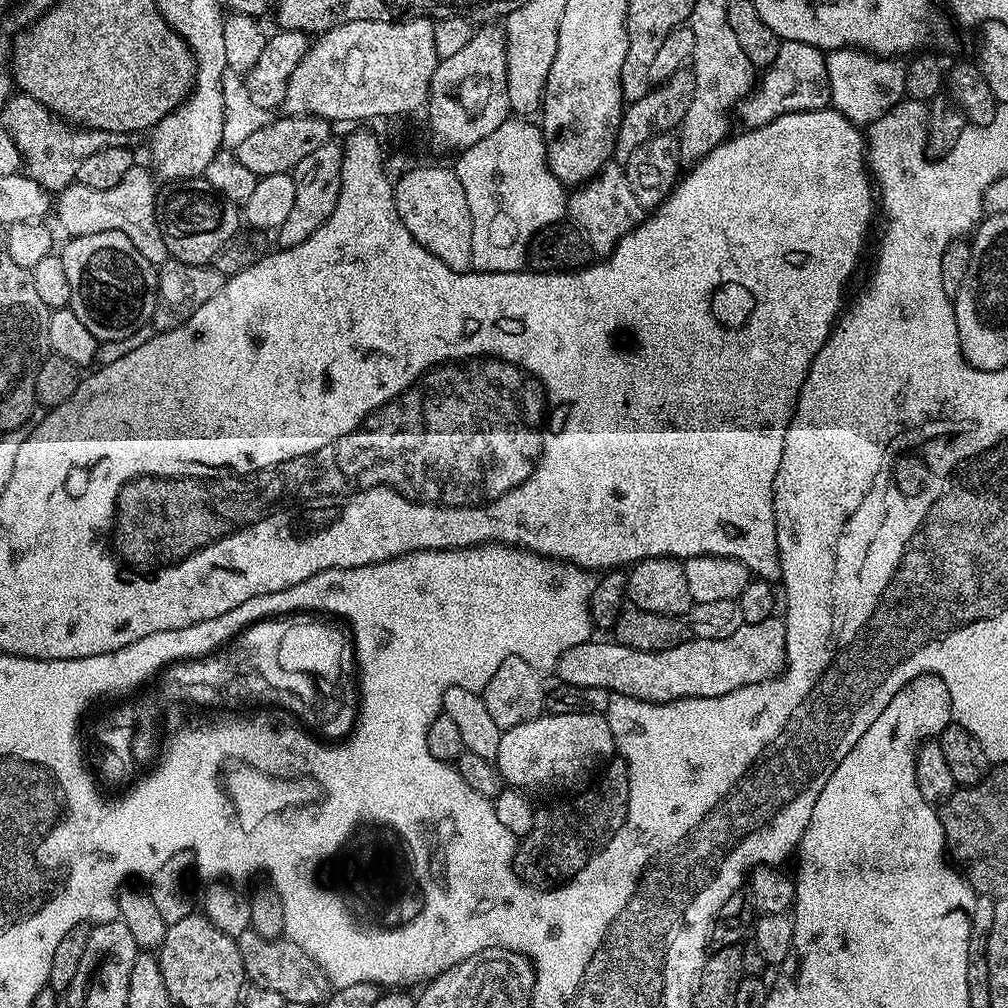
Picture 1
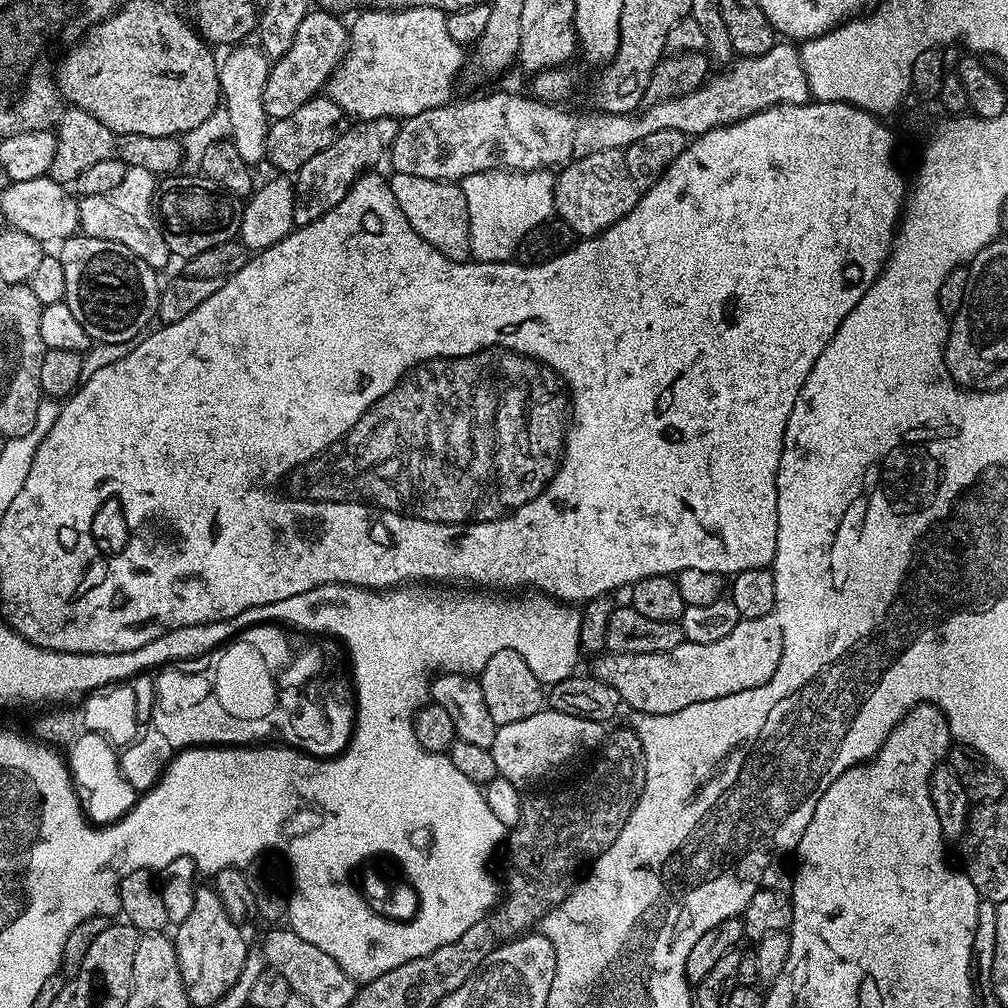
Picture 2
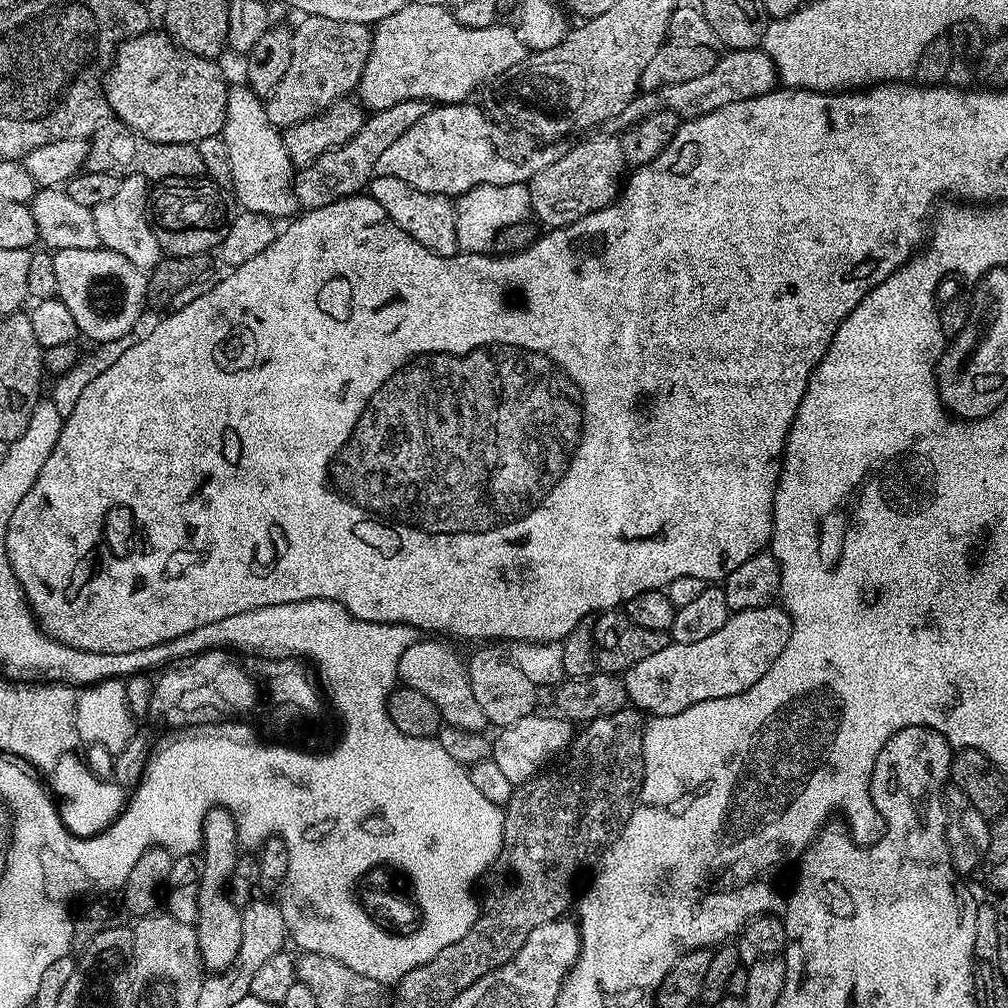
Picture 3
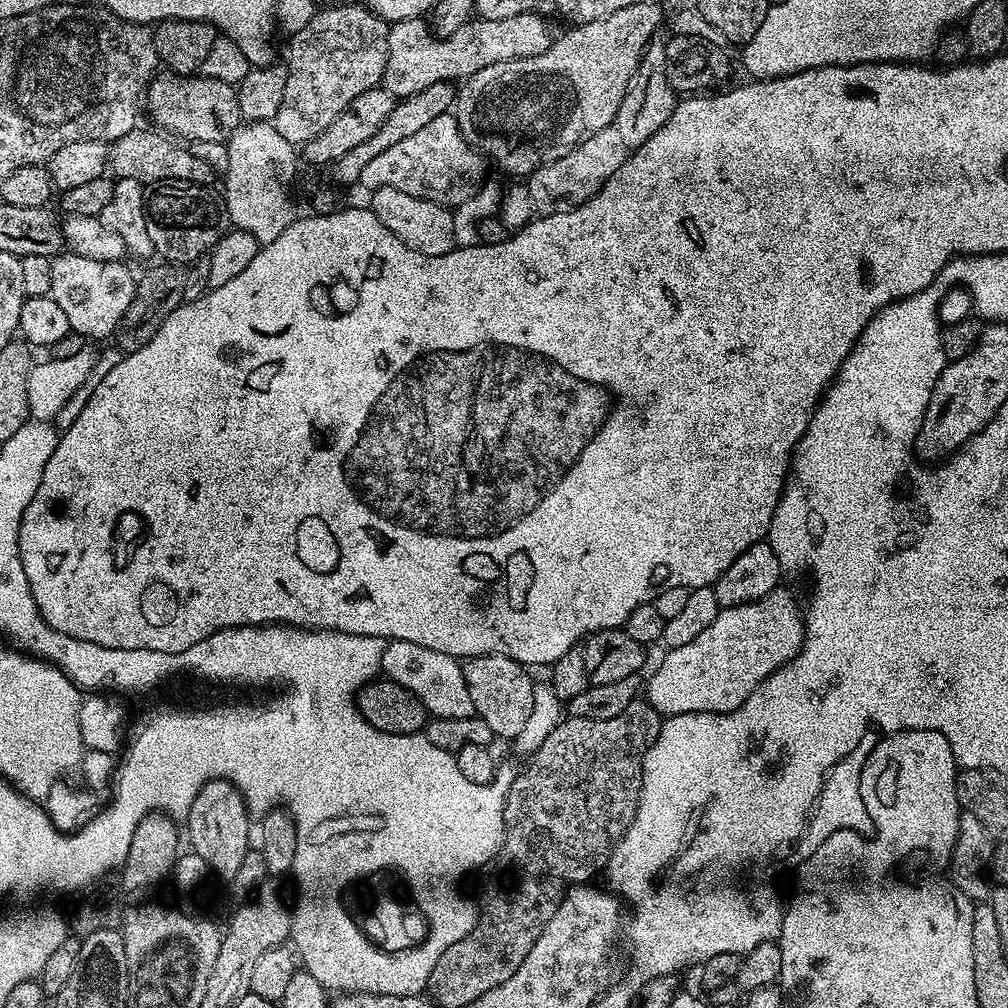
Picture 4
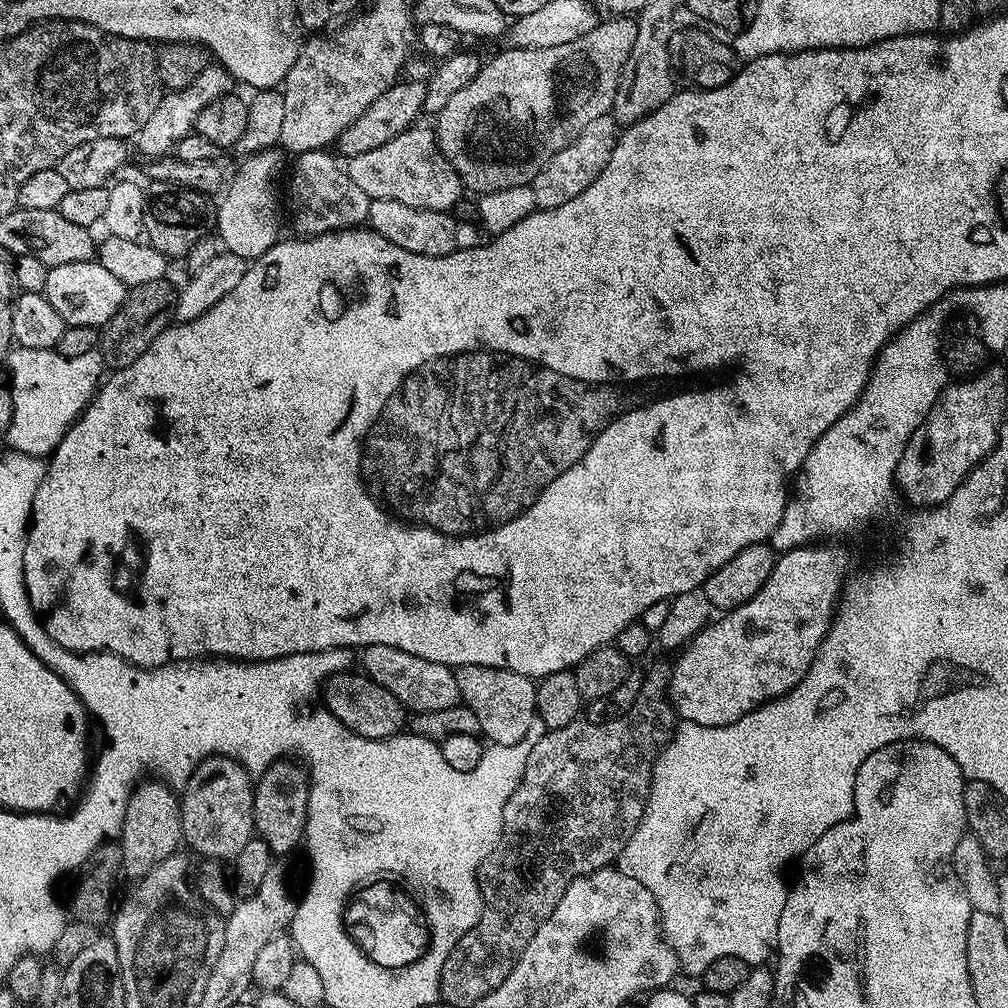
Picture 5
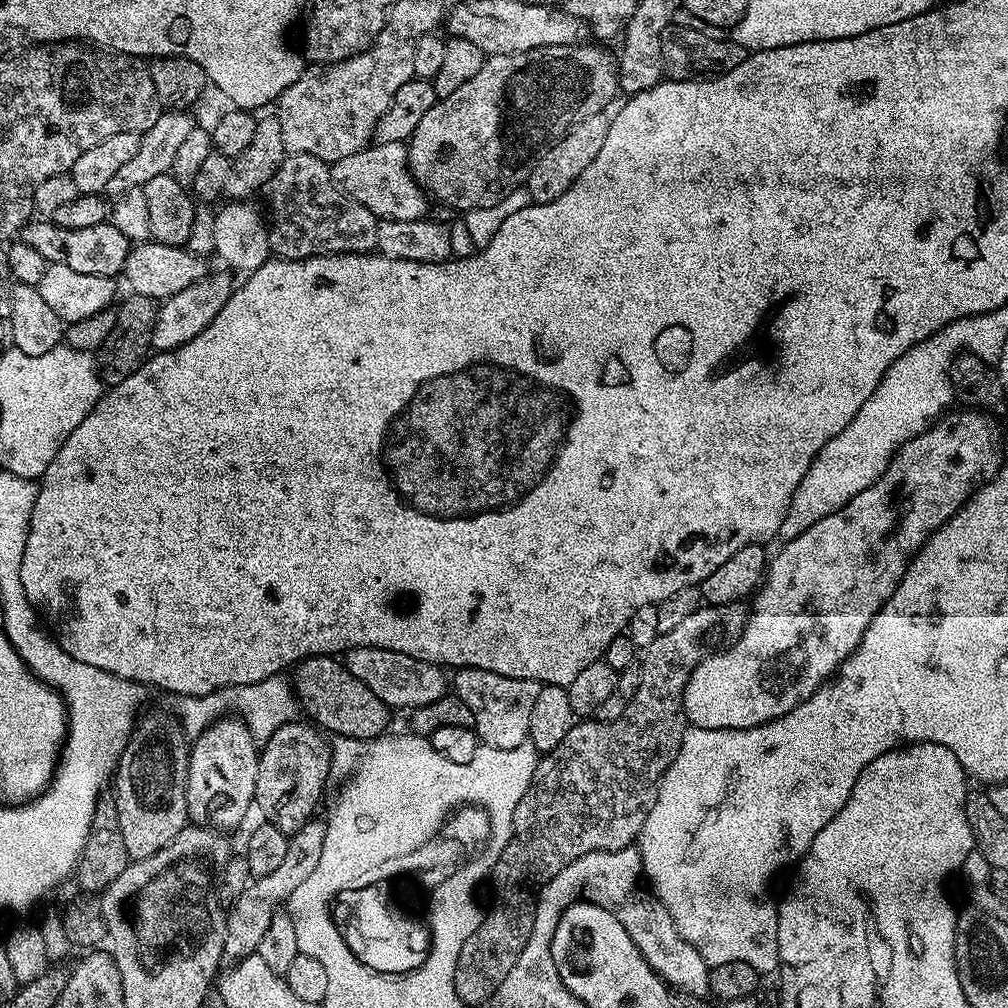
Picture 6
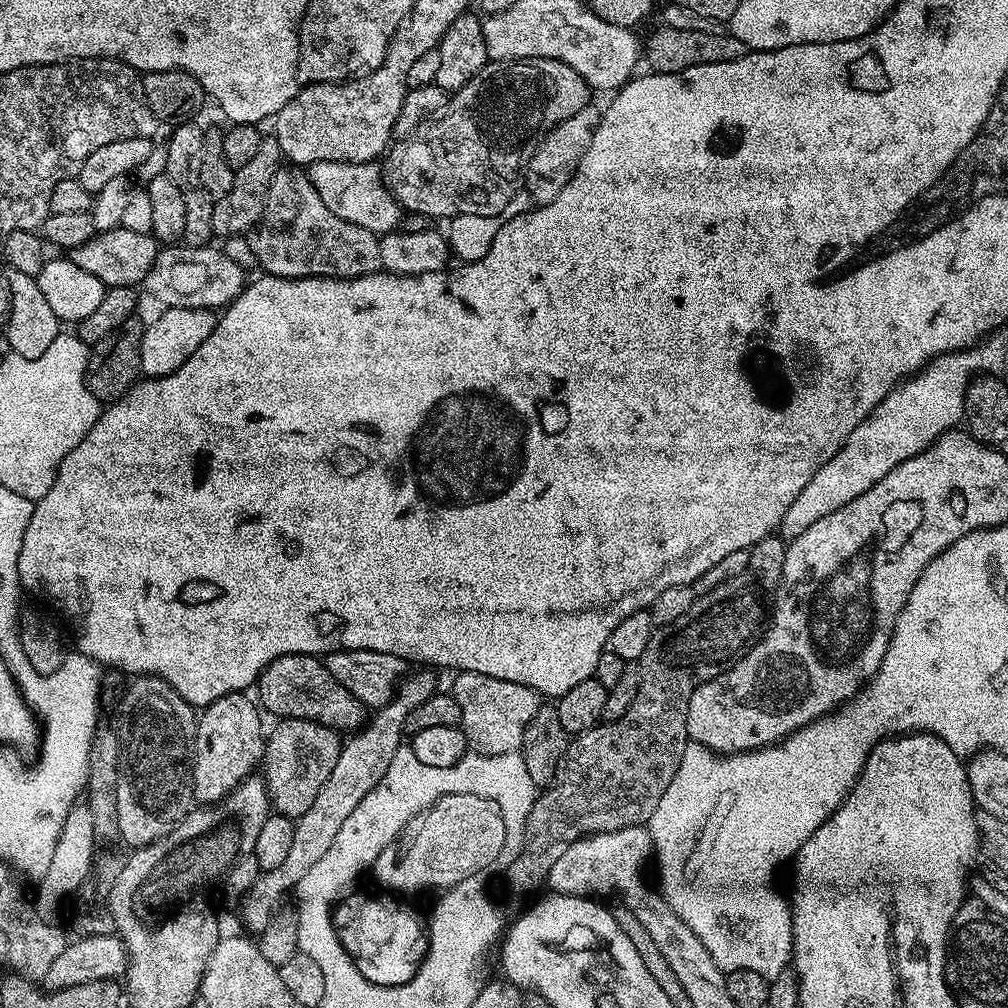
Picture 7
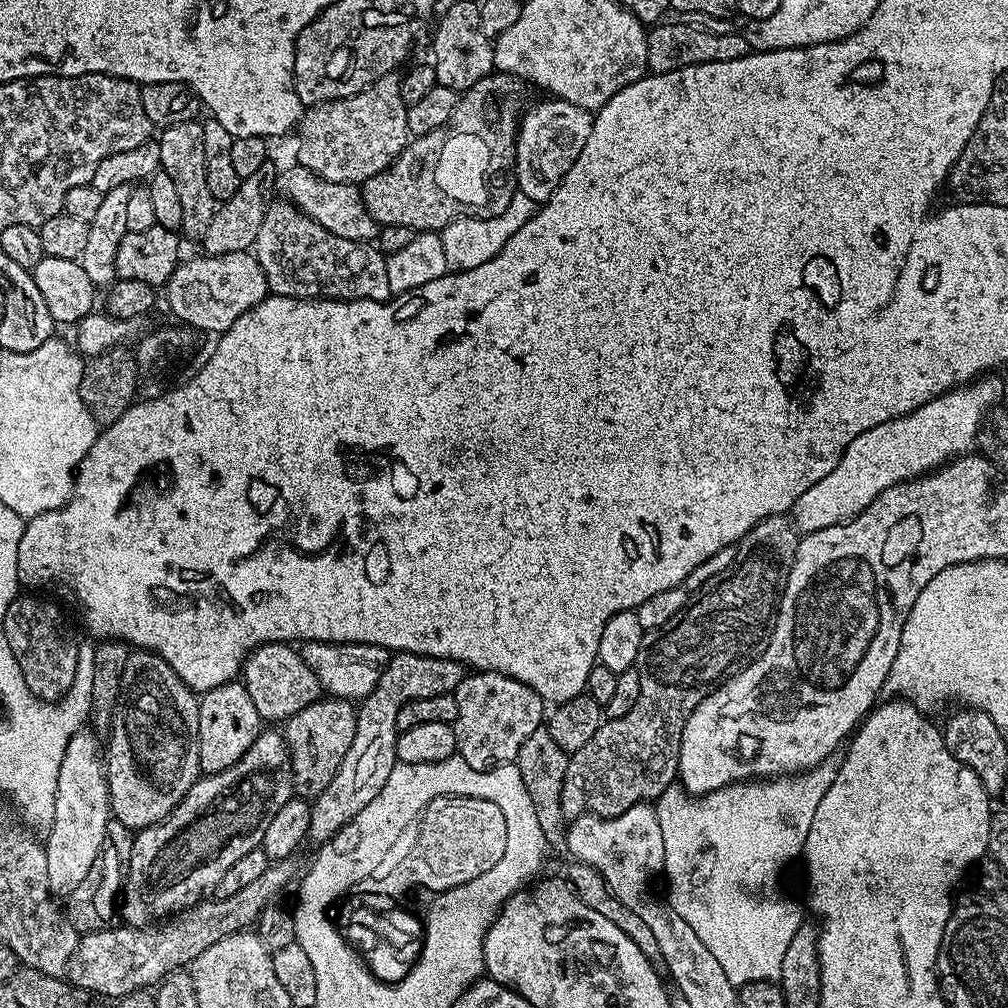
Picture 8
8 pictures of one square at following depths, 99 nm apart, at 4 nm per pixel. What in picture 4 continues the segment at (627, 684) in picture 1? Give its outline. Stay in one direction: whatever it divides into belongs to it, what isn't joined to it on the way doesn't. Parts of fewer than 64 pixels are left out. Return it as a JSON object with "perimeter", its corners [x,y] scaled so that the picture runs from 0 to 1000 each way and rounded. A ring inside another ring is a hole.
{"perimeter":[[[778,581],[770,583],[762,591],[742,600],[727,603],[715,602],[712,613],[681,641],[664,643],[658,649],[655,660],[643,671],[641,693],[656,711],[662,712],[686,706],[727,706],[771,663],[782,659],[791,649],[798,636],[798,607],[790,600],[790,595],[782,591]]]}

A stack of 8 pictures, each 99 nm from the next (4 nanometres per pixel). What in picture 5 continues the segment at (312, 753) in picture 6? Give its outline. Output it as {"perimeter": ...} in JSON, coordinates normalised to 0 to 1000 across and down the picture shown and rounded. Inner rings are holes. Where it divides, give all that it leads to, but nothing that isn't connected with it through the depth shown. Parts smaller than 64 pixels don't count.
{"perimeter":[[[281,754],[281,755],[274,755],[268,761],[266,761],[262,767],[257,769],[255,776],[253,777],[251,783],[251,794],[250,794],[250,812],[251,812],[251,822],[253,826],[264,835],[266,839],[268,839],[268,843],[273,850],[282,851],[278,849],[282,849],[290,844],[293,843],[301,836],[301,829],[303,823],[303,813],[306,811],[306,798],[307,798],[307,773],[305,769],[305,765],[297,758],[290,754]]]}

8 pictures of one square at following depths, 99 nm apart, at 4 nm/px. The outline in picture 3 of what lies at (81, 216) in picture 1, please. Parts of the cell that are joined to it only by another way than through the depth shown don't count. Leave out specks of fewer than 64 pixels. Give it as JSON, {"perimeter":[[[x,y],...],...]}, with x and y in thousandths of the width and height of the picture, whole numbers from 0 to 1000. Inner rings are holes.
{"perimeter":[[[124,174],[116,190],[106,200],[100,200],[90,208],[93,212],[93,225],[97,227],[97,236],[102,245],[121,252],[121,256],[144,268],[150,268],[159,261],[159,241],[149,217],[149,180],[143,175]]]}

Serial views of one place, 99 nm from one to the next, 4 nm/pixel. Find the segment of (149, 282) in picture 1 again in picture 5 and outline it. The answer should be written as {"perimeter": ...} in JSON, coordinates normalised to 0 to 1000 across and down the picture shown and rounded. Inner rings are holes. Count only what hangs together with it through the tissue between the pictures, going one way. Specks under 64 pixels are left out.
{"perimeter":[[[90,257],[49,266],[43,291],[50,304],[54,304],[58,312],[62,312],[64,322],[98,326],[106,321],[109,315],[113,315],[117,304],[121,304],[125,283],[117,280],[117,276],[113,276],[113,272],[105,268],[105,264]]]}

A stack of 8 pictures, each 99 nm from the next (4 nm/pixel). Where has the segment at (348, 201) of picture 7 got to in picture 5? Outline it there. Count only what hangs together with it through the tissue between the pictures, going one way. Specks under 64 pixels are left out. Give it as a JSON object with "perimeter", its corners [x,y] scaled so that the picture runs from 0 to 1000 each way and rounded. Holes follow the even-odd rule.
{"perimeter":[[[417,126],[404,127],[395,137],[387,137],[383,145],[375,145],[375,149],[344,156],[343,169],[351,177],[351,185],[357,186],[366,198],[399,200],[399,204],[447,211],[456,193],[461,193],[460,182],[433,146],[430,128]]]}

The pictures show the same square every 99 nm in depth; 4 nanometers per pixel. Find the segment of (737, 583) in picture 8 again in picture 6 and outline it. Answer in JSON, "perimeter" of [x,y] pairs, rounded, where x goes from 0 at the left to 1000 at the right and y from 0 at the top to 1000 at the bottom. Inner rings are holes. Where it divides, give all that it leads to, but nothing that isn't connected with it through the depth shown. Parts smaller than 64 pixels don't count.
{"perimeter":[[[738,597],[720,600],[699,598],[678,617],[673,617],[669,625],[656,627],[649,637],[645,637],[645,641],[637,645],[634,652],[635,680],[625,700],[621,700],[621,708],[612,714],[596,716],[583,712],[571,717],[562,732],[550,740],[550,744],[533,753],[528,779],[522,788],[518,788],[518,796],[514,796],[510,804],[508,830],[502,843],[498,843],[498,855],[494,862],[494,879],[498,887],[494,890],[492,903],[484,910],[484,915],[479,917],[476,925],[464,933],[454,958],[450,958],[450,982],[457,997],[483,997],[494,978],[498,978],[498,970],[510,962],[510,954],[514,954],[514,946],[518,946],[528,926],[534,886],[547,878],[554,863],[565,859],[565,855],[577,851],[577,847],[622,841],[634,830],[645,804],[649,804],[655,774],[669,756],[677,740],[679,725],[685,720],[679,708],[681,677],[685,677],[685,669],[688,669],[700,652],[734,634],[743,606],[743,600]]]}

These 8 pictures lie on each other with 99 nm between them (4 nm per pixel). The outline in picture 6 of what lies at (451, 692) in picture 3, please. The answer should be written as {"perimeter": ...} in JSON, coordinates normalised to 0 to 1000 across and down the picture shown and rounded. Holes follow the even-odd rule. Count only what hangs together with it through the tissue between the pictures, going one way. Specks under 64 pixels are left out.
{"perimeter":[[[367,641],[349,643],[347,646],[340,648],[339,658],[347,669],[351,669],[351,673],[355,673],[355,677],[361,678],[367,686],[375,688],[375,692],[379,692],[379,696],[383,696],[386,703],[389,704],[393,704],[393,702],[408,704],[415,700],[423,700],[423,696],[435,696],[435,692],[438,692],[446,683],[445,672],[444,675],[440,672],[442,667],[438,660],[419,657],[415,653],[407,653],[407,649],[395,649],[391,645],[379,645]]]}

